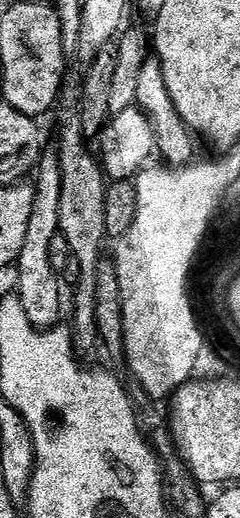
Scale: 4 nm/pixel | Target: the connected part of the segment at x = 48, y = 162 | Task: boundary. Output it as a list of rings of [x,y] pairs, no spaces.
[[[45,153],[41,157],[37,163],[34,179],[35,178],[36,182],[34,181],[32,186],[35,192],[34,204],[31,205],[30,221],[27,224],[26,237],[22,242],[22,252],[19,253],[16,261],[16,269],[18,268],[18,291],[16,291],[16,297],[22,304],[22,308],[25,309],[26,318],[34,324],[36,329],[46,330],[59,325],[61,321],[60,314],[62,312],[61,279],[59,275],[53,272],[50,265],[50,242],[54,240],[54,236],[56,236],[60,230],[58,217],[62,194],[62,174],[59,155],[57,153]]]

